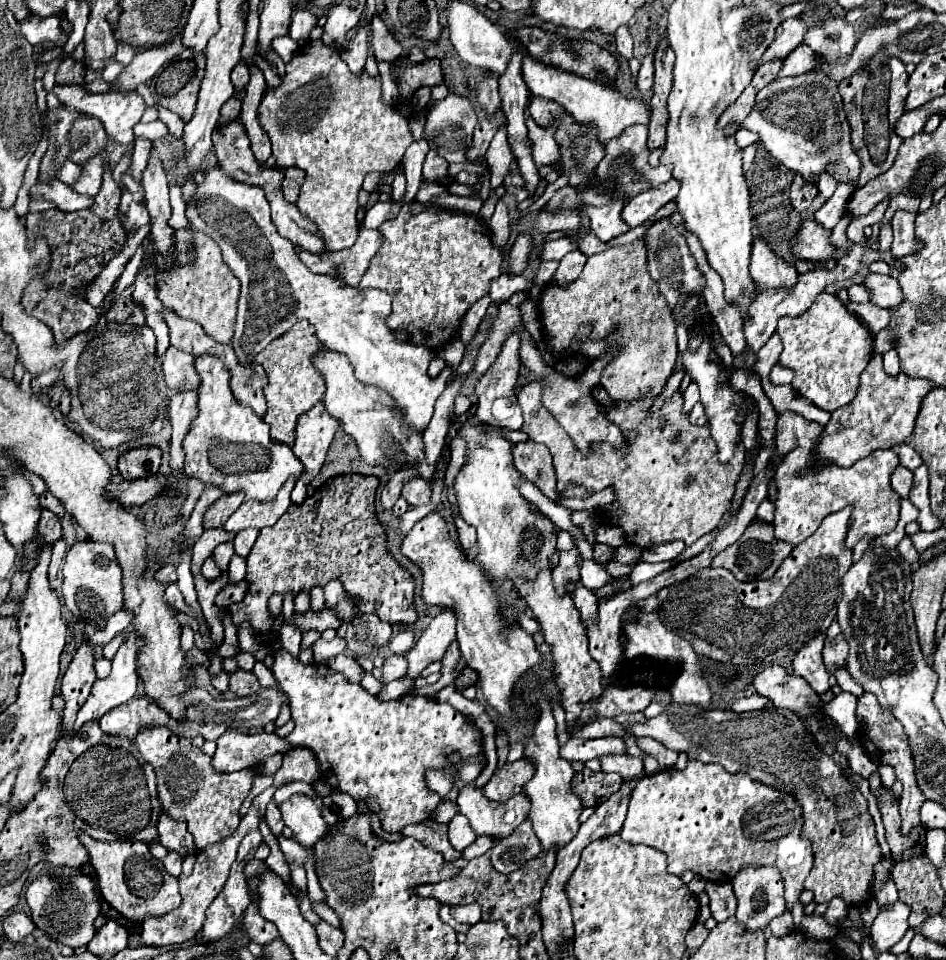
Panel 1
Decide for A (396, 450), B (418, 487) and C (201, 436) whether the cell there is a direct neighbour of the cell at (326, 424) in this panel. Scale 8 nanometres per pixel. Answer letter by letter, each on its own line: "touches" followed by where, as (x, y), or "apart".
A: touches (330, 414)
B: apart
C: touches (299, 460)

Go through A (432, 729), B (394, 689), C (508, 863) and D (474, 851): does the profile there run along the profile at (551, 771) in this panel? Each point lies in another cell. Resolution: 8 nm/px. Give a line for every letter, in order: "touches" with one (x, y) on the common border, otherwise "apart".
A: apart
B: apart
C: touches (535, 833)
D: apart

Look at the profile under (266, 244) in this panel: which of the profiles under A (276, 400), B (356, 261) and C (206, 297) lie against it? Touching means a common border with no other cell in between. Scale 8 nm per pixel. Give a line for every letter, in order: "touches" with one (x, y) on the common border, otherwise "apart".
A: touches (288, 330)
B: touches (324, 273)
C: touches (229, 270)

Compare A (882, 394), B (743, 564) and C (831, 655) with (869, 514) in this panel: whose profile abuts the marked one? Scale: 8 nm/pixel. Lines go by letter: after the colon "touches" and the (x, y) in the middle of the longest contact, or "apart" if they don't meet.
A: touches (856, 460)
B: touches (779, 539)
C: apart

